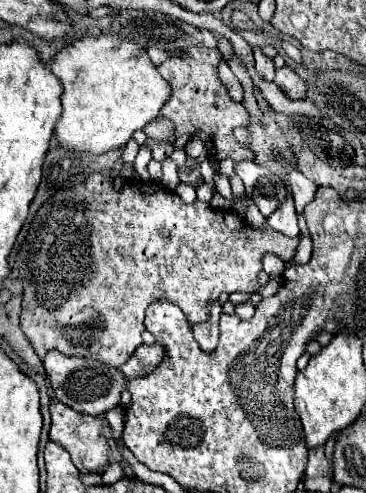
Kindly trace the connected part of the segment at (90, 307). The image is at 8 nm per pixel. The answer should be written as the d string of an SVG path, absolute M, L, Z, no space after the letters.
M96 171L96 173L90 173L84 183L52 193L48 197L48 201L38 209L38 213L34 215L34 219L30 223L28 235L26 235L26 239L20 245L18 255L16 255L16 265L18 265L18 271L20 271L20 279L24 281L24 301L22 301L20 327L26 333L28 341L32 343L32 347L34 347L34 351L40 359L44 359L44 355L50 349L58 349L64 355L68 353L68 355L80 355L80 357L94 357L94 359L104 361L112 367L120 367L128 361L128 357L132 357L136 347L142 345L144 311L152 301L156 301L156 299L172 301L174 305L178 305L182 309L182 313L186 315L190 325L204 323L204 319L208 319L208 315L210 315L208 305L214 303L220 293L254 293L254 291L260 289L258 273L262 271L262 257L266 253L274 253L284 263L288 263L296 255L298 243L300 243L300 237L286 237L286 235L274 231L270 227L266 227L264 231L258 231L258 229L250 227L250 223L242 215L238 215L234 211L216 211L216 209L210 207L210 203L204 203L200 199L186 205L186 203L182 203L182 199L174 191L162 187L160 181L146 181L146 185L140 183L140 181L138 183L124 183L120 189L116 189L114 179L110 175L104 175L104 173Z

